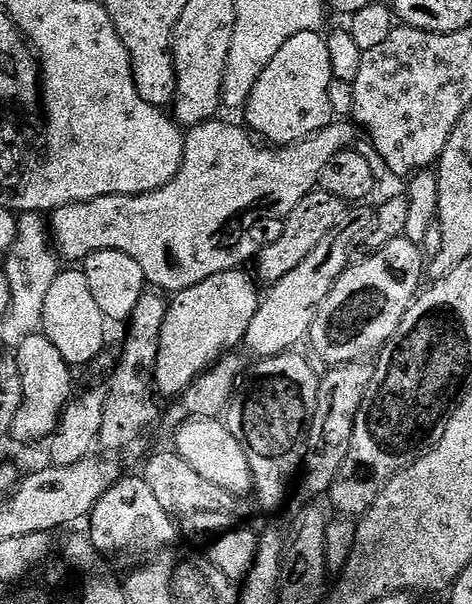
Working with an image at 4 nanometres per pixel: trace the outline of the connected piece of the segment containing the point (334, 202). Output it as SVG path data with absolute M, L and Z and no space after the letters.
M321 188L315 189L314 193L300 200L300 204L296 204L296 208L288 215L286 221L281 223L276 237L267 242L265 248L258 254L257 281L262 284L273 284L279 282L284 276L288 276L288 272L292 272L292 268L296 268L300 260L305 260L308 252L312 252L312 248L316 248L320 240L327 238L342 225L347 217L346 210L348 210L348 204L344 200L324 192Z

